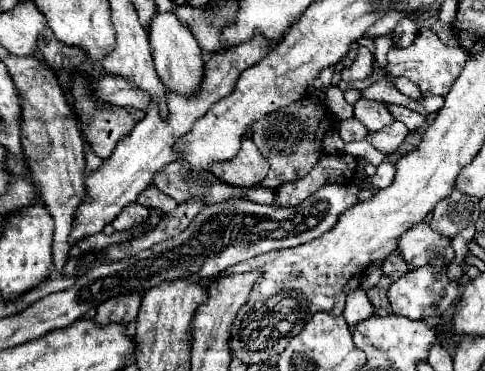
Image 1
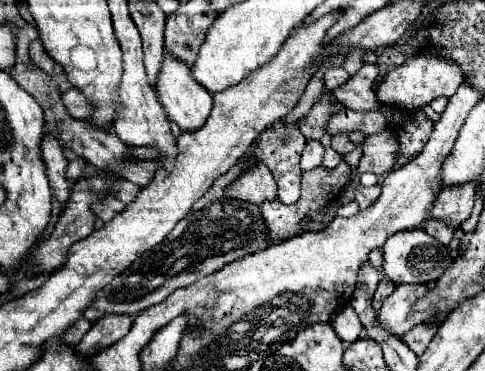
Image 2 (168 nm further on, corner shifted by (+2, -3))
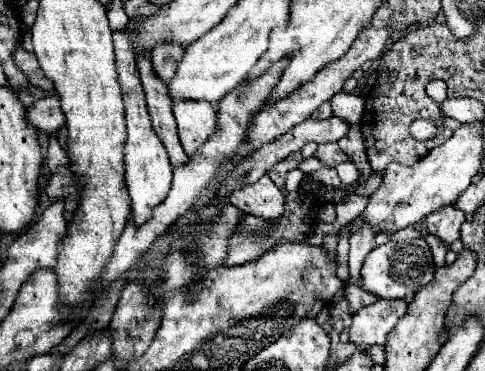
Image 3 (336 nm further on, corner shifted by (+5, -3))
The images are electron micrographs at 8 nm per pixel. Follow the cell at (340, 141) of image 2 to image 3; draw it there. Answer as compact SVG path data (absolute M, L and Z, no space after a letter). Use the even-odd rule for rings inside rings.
M334 142L334 144L320 144L314 156L316 156L324 166L328 166L328 168L334 168L334 166L338 166L340 162L352 160L348 154L344 154L344 152L340 150L340 146L338 146L336 142Z

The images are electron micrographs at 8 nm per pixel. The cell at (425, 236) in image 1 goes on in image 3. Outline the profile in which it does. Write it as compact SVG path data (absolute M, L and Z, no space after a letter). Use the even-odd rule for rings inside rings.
M424 238L418 240L390 240L378 248L374 248L360 270L362 276L362 290L374 294L376 298L406 298L410 300L422 286L426 286L428 282L432 282L434 278L434 264L432 264L432 256L430 256L430 248L424 242Z

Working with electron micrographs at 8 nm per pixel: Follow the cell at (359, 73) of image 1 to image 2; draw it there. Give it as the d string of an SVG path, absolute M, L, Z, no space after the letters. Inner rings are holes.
M363 62L361 70L345 84L335 88L335 98L347 108L355 110L379 110L381 104L373 94L373 80L379 76L379 66Z

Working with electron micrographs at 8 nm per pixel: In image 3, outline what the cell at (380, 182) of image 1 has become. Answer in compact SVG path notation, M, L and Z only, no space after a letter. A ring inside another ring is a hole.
M368 226L360 228L350 238L350 260L348 260L350 262L350 282L356 286L360 286L360 268L362 268L366 254L372 250L372 242L374 242L374 232Z

